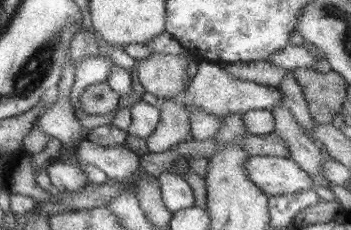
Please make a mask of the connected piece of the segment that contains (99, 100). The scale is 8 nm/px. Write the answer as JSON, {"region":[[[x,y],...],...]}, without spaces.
{"region":[[[105,82],[86,86],[77,96],[77,104],[84,114],[106,114],[116,108],[119,94]]]}

